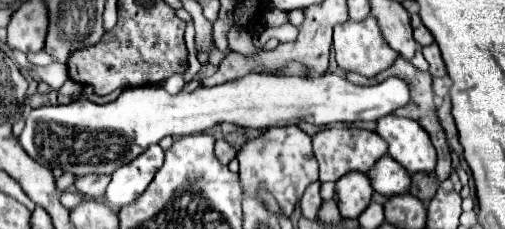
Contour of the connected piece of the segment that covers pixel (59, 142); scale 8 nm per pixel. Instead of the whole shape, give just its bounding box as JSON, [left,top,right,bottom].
[20,74,410,176]

